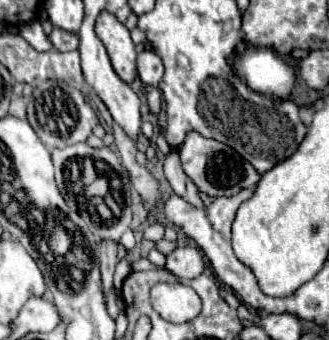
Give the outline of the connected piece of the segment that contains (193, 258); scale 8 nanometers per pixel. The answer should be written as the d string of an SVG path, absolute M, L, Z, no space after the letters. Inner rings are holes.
M195 246L175 248L175 250L167 256L165 268L167 268L169 272L173 272L177 278L197 278L197 276L201 276L203 270L205 270L203 254L201 254L201 250L195 248Z

